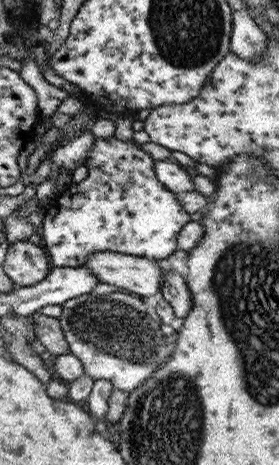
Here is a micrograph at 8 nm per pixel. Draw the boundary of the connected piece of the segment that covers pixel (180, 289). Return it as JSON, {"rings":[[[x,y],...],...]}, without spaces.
{"rings":[[[165,258],[157,260],[157,264],[163,270],[163,281],[159,287],[159,296],[173,306],[175,317],[185,317],[191,307],[193,307],[193,298],[187,288],[185,279],[172,267],[170,261]]]}

